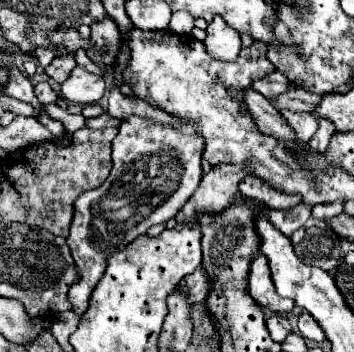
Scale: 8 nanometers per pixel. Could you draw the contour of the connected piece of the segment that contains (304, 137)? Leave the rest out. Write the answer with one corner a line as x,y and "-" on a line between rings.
281,110
281,116
287,120
287,124
293,128
293,132
297,134
301,144
307,144
317,128
319,128
319,120
313,114
305,114
305,112
291,112
291,110

